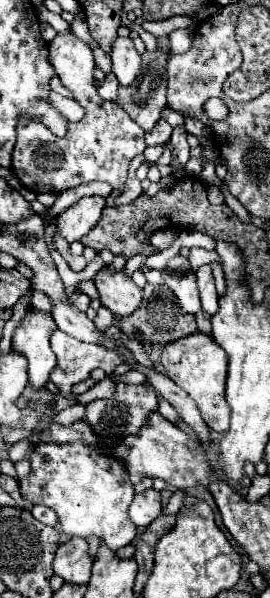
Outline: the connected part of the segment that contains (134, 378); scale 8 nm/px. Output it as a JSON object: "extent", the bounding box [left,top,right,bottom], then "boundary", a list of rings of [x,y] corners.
{"extent":[109,370,147,384],"boundary":[[[129,370],[127,374],[113,374],[109,376],[113,382],[125,382],[125,384],[147,384],[143,374],[139,374],[137,370]]]}

